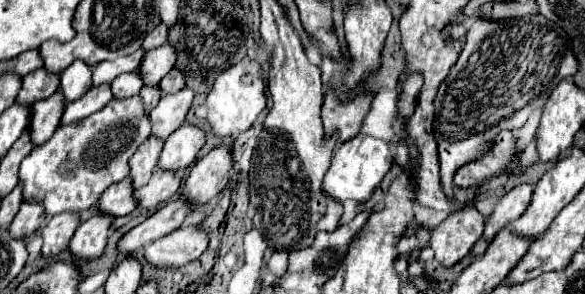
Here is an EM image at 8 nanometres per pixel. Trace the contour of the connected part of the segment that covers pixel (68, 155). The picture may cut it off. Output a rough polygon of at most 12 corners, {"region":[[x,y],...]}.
{"region":[[142,97],[60,125],[20,165],[24,199],[84,211],[152,133]]}

